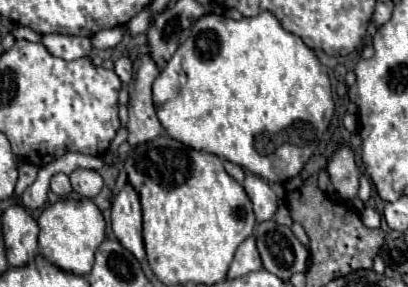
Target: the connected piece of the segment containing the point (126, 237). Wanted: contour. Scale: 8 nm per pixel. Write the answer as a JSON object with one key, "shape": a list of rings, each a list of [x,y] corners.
{"shape":[[[126,183],[112,203],[112,229],[118,241],[134,253],[136,259],[144,259],[144,241],[142,241],[142,211],[138,191]]]}

